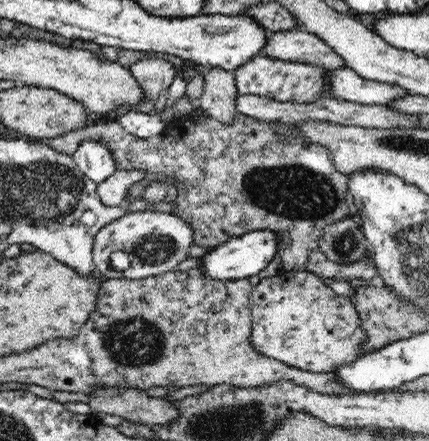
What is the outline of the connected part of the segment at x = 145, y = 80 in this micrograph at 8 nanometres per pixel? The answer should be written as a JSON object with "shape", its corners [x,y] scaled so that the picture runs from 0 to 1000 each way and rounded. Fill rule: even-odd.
{"shape":[[[347,125],[310,143],[298,159],[333,202],[340,222],[329,236],[305,238],[298,252],[357,254],[359,240],[378,231],[408,175],[417,166],[417,141],[389,127]]]}

